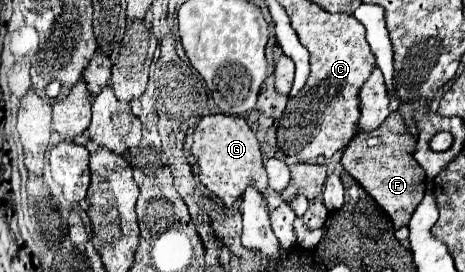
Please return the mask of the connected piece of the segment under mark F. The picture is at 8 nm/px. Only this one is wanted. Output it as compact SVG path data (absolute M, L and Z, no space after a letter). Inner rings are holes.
M391 112L383 124L371 132L359 132L351 144L343 150L341 166L349 172L365 192L389 214L395 230L409 224L409 218L425 194L425 172L413 158L417 146L417 136L405 130L403 116Z

